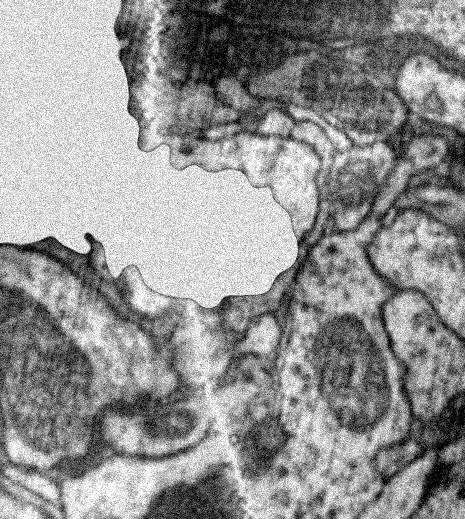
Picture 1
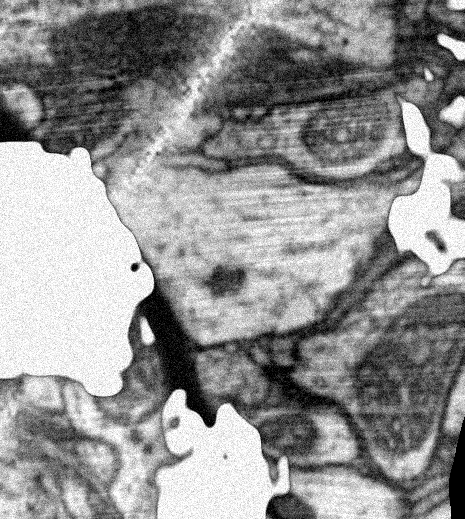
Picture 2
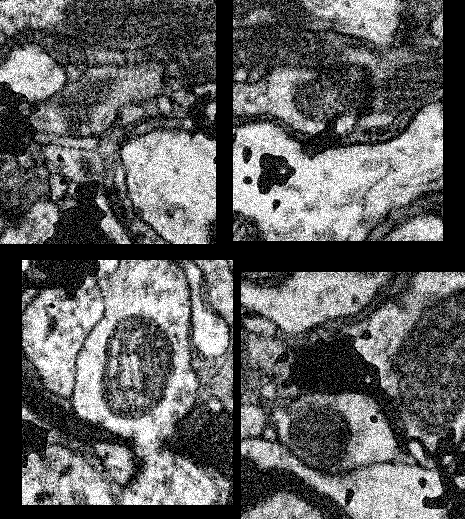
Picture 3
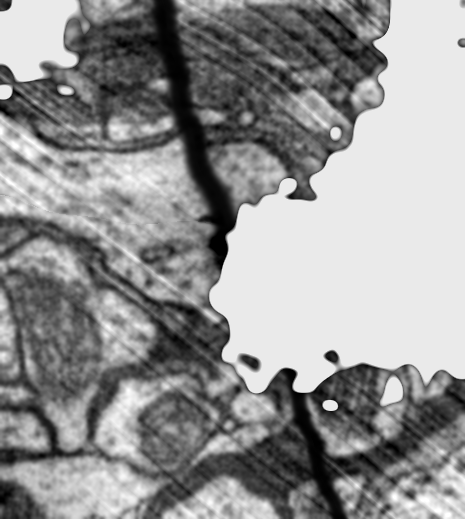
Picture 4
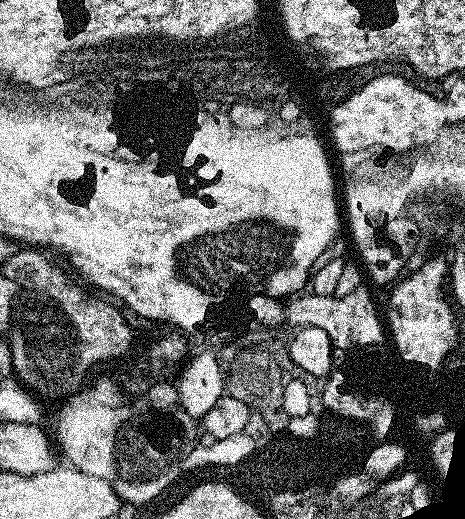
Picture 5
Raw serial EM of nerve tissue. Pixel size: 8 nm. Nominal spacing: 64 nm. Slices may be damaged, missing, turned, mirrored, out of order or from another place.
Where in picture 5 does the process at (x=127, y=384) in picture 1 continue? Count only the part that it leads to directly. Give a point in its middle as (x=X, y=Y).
(x=55, y=341)

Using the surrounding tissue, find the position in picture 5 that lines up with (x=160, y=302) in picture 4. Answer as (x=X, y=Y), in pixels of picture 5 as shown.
(x=145, y=313)

